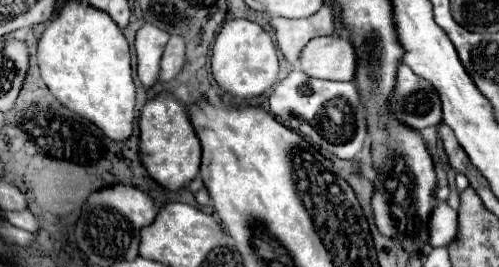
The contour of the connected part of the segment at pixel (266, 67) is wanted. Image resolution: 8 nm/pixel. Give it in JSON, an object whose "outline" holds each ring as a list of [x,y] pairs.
{"outline":[[[229,20],[217,34],[213,54],[211,54],[211,70],[215,82],[229,94],[241,100],[249,100],[253,96],[263,94],[277,82],[279,60],[277,48],[271,36],[251,20]]]}

